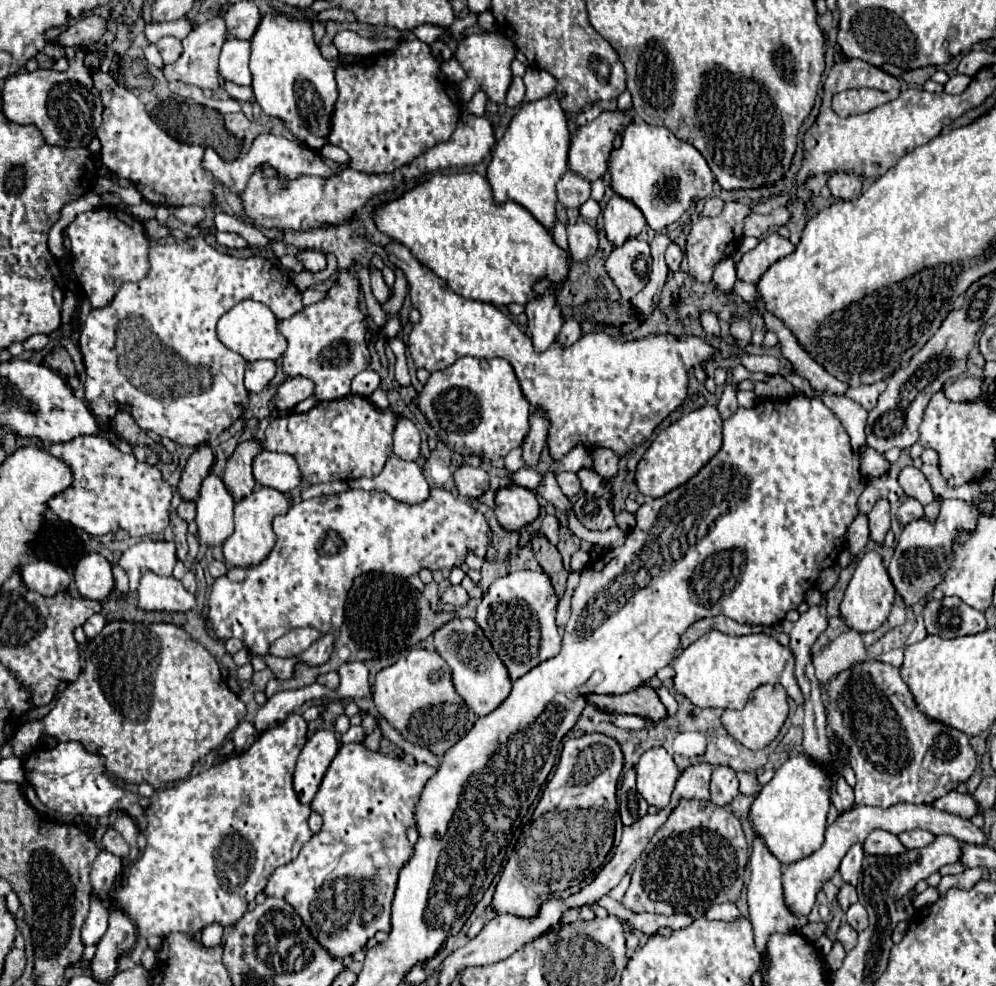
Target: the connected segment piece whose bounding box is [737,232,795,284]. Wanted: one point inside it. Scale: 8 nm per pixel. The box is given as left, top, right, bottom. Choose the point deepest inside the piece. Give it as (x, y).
(753, 264)

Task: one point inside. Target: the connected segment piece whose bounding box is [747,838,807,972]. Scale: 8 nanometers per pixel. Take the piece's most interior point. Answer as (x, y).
(767, 911)

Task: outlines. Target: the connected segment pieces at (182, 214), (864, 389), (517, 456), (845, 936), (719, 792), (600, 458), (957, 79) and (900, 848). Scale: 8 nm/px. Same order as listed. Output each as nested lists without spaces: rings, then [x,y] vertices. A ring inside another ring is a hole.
[[[181,206],[181,208],[173,208],[173,216],[177,220],[181,220],[183,224],[191,224],[197,226],[203,222],[203,208],[201,206]]]
[[[877,382],[871,386],[859,386],[859,388],[847,388],[845,396],[851,398],[853,402],[861,404],[863,408],[873,408],[877,404],[879,394],[885,390],[885,382]]]
[[[513,448],[503,460],[505,460],[505,468],[507,468],[509,472],[515,472],[515,470],[519,470],[519,468],[525,466],[525,464],[523,464],[523,458],[521,458],[521,448]]]
[[[843,924],[843,926],[839,926],[839,930],[837,930],[837,936],[835,936],[841,944],[843,944],[843,948],[845,948],[845,952],[849,952],[855,944],[857,944],[857,932],[849,926],[849,924]]]
[[[717,766],[711,776],[711,796],[709,802],[713,806],[727,806],[735,796],[739,794],[739,782],[735,776],[735,770],[729,766]]]
[[[591,446],[591,458],[593,458],[593,466],[595,470],[605,478],[605,480],[613,480],[617,476],[617,464],[619,458],[613,450],[609,448],[601,448],[601,446]]]
[[[955,74],[955,76],[951,76],[949,82],[945,84],[945,92],[947,92],[947,94],[961,94],[961,92],[969,86],[969,82],[971,82],[969,76],[965,76],[965,74]]]
[[[873,830],[863,842],[863,848],[867,854],[881,854],[881,856],[897,856],[901,852],[907,852],[907,848],[899,842],[895,834],[885,830]]]

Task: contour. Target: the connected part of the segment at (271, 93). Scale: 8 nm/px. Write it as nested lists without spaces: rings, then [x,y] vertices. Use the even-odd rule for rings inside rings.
[[[265,14],[251,40],[251,72],[257,104],[265,114],[283,120],[285,128],[301,144],[319,152],[327,144],[333,104],[337,102],[335,68],[361,60],[362,57],[350,56],[325,60],[313,40],[311,22]]]

